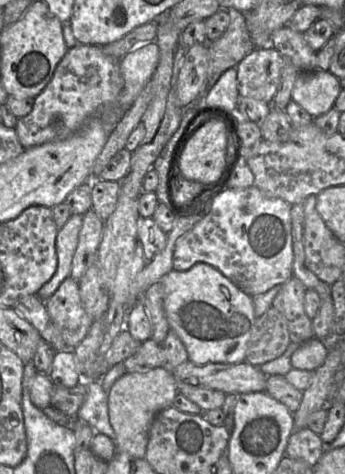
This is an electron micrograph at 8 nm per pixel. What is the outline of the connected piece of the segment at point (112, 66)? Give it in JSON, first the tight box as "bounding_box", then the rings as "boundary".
{"bounding_box":[16,43,124,149],"boundary":[[[78,43],[68,49],[53,78],[35,97],[32,111],[18,118],[16,132],[24,149],[64,140],[102,109],[116,101],[124,86],[120,60],[107,55],[101,46]]]}

